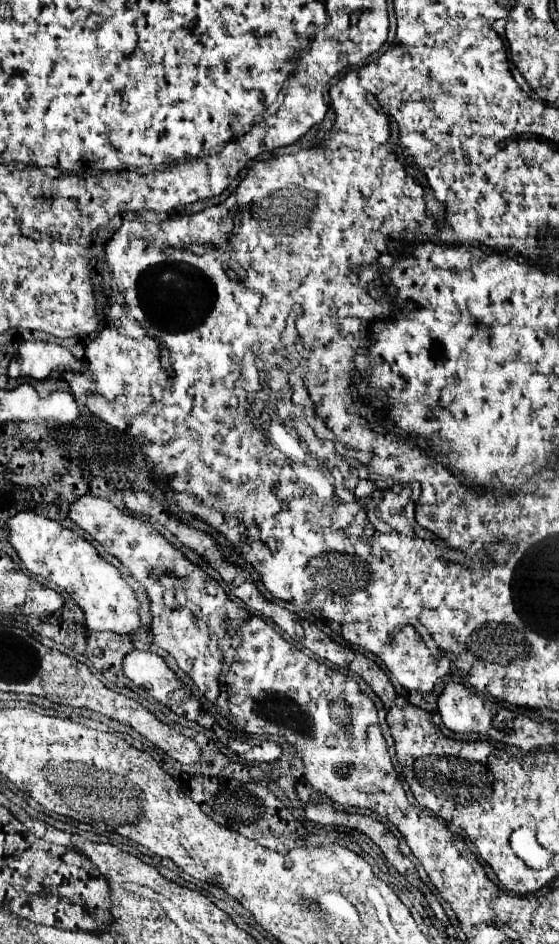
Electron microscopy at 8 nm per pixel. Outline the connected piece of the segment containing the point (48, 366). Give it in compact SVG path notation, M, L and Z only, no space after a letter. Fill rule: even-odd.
M26 341L20 345L18 353L12 357L8 375L12 379L18 379L20 375L28 375L42 381L60 365L62 355L66 355L66 349L58 343Z

